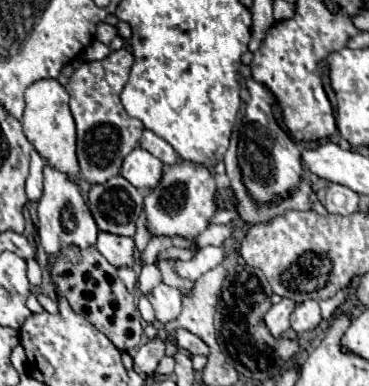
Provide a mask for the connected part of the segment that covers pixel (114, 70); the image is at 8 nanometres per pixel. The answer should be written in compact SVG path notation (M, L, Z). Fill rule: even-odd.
M118 49L102 61L82 63L68 79L66 91L70 95L70 111L76 121L78 133L80 179L88 183L104 183L110 177L118 175L124 157L138 147L138 139L144 131L144 125L138 119L130 117L120 101L120 93L128 81L132 63L132 53Z

